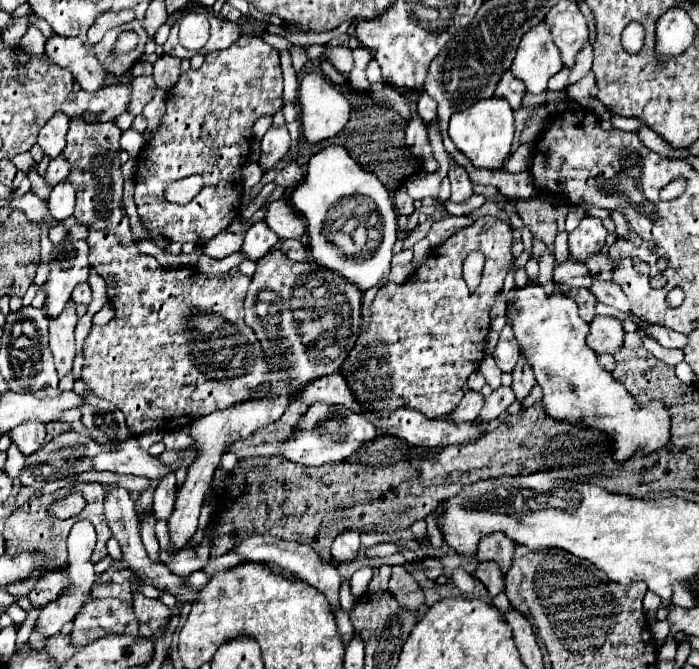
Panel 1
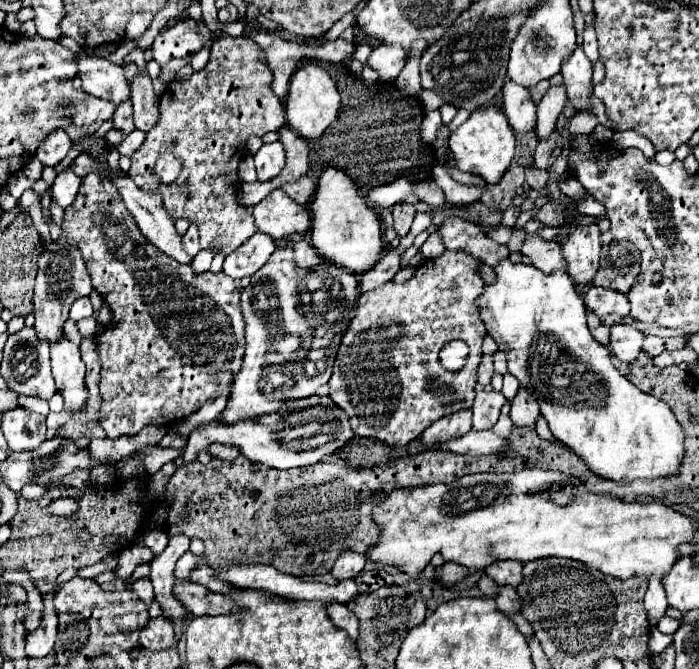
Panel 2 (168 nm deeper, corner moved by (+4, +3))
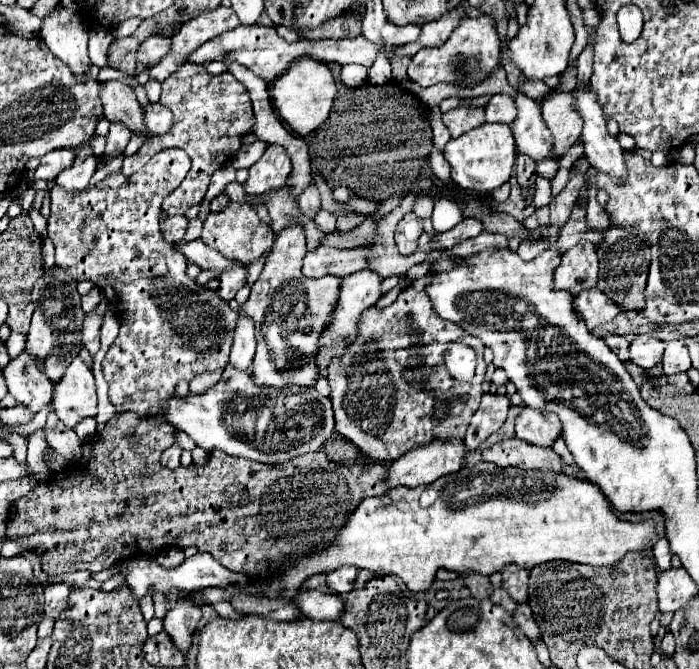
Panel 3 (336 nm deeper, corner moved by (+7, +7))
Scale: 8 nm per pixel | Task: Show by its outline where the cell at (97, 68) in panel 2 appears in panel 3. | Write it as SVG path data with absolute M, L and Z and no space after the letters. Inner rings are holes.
M102 81L100 99L104 105L104 117L108 121L122 121L134 133L146 133L142 127L142 111L134 91L122 81Z

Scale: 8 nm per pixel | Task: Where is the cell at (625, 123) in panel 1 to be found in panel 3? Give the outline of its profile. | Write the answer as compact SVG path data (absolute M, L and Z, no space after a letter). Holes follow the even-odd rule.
M550 93L542 103L542 117L554 137L552 153L562 157L582 133L582 117L570 107L570 93Z

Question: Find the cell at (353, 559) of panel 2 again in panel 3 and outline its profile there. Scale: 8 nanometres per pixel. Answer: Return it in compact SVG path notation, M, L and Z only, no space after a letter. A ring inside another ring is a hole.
M338 567L336 571L330 571L328 577L326 577L330 593L344 595L344 593L352 591L354 589L356 575L358 575L358 569L356 567Z

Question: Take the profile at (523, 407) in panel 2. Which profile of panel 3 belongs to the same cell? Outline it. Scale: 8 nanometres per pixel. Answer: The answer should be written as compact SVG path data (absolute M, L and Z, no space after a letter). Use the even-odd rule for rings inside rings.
M522 407L520 415L516 417L516 437L526 439L528 443L550 447L552 441L558 437L560 423L558 415L550 411Z

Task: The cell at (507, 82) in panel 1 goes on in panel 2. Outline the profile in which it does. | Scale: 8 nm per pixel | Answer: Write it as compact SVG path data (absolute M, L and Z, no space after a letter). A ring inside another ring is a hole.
M507 81L503 87L503 111L507 115L509 127L515 133L531 133L535 131L535 103L529 95L529 89Z

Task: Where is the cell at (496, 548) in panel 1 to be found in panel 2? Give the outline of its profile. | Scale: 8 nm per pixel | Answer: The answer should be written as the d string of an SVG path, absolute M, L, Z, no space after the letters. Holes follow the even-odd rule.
M497 561L489 569L485 569L485 573L493 581L497 581L499 585L517 587L521 583L521 569L523 569L523 563L517 563L517 561Z

